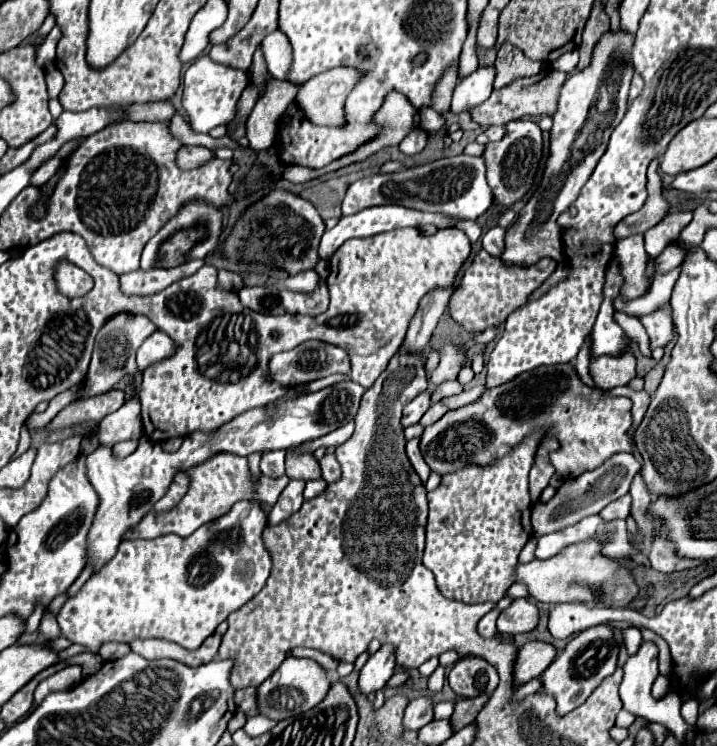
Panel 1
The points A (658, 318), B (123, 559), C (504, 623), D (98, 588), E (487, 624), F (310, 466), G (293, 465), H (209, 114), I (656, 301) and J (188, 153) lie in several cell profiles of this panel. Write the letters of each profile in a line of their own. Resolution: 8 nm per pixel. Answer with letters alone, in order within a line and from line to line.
A
B D
C
E
F G
H
I
J

